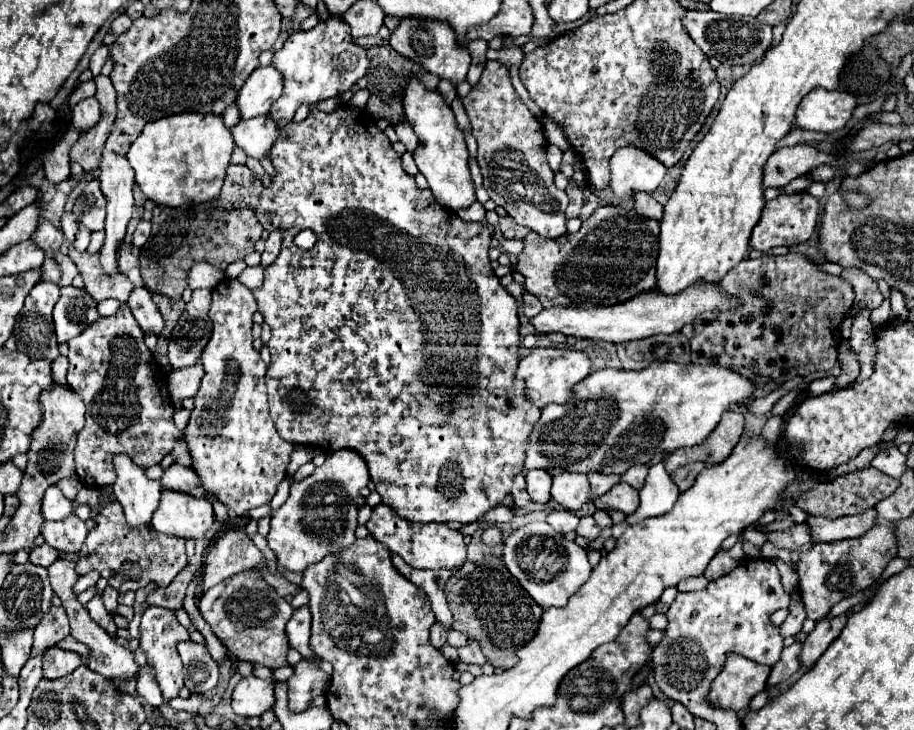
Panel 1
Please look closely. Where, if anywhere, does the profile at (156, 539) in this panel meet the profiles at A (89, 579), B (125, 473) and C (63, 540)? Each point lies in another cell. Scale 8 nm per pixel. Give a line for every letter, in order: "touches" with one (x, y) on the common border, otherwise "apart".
A: touches (90, 571)
B: touches (124, 515)
C: touches (83, 541)

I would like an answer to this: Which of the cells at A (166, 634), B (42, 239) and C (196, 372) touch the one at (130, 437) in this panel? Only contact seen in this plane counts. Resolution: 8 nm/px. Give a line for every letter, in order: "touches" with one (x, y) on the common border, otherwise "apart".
A: apart
B: apart
C: touches (167, 388)

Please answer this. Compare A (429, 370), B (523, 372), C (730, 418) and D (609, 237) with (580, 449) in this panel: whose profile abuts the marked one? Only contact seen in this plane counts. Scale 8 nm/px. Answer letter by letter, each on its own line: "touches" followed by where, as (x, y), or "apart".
A: touches (528, 439)
B: touches (569, 392)
C: touches (706, 436)
D: apart

